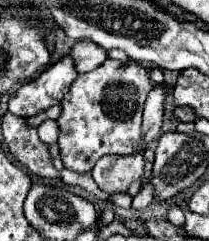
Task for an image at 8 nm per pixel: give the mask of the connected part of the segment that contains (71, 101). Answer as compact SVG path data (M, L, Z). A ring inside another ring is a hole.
M107 59L101 67L83 73L71 85L71 91L61 101L59 123L59 155L67 169L83 175L91 173L93 165L101 155L133 155L147 149L141 129L143 103L151 91L151 79L147 89L147 71L137 61L129 59L127 63Z

